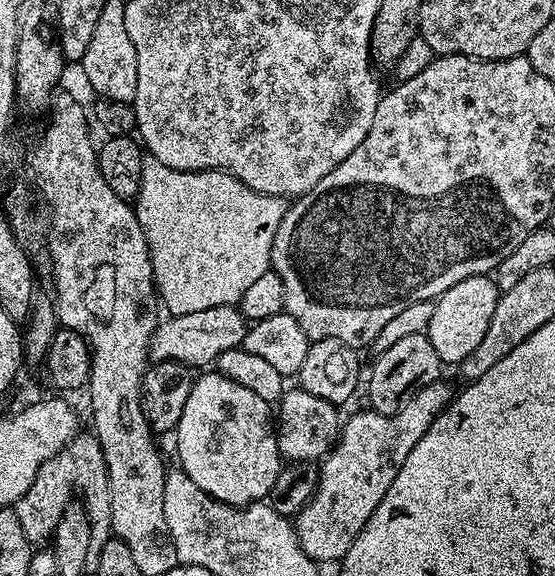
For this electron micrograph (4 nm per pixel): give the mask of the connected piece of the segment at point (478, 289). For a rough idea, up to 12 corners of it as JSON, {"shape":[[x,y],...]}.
{"shape":[[466,277],[434,302],[426,332],[441,364],[478,349],[502,292]]}

